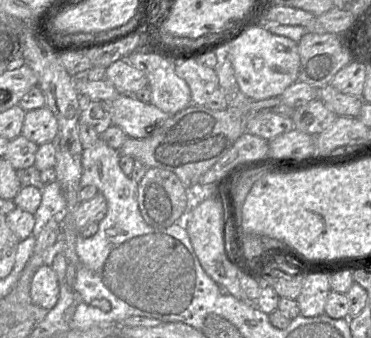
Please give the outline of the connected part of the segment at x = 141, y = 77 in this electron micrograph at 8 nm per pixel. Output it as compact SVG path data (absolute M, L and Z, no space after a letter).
M119 59L107 67L105 79L115 87L119 94L135 94L148 86L146 75L132 66L127 59Z

